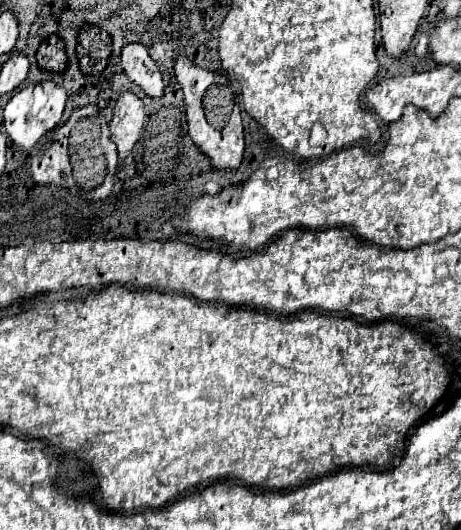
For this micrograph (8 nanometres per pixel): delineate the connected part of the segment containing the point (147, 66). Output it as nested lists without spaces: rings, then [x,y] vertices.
[[[126,44],[120,56],[120,64],[124,68],[124,74],[138,84],[152,100],[158,100],[164,96],[164,82],[162,74],[158,72],[154,60],[140,44]]]

